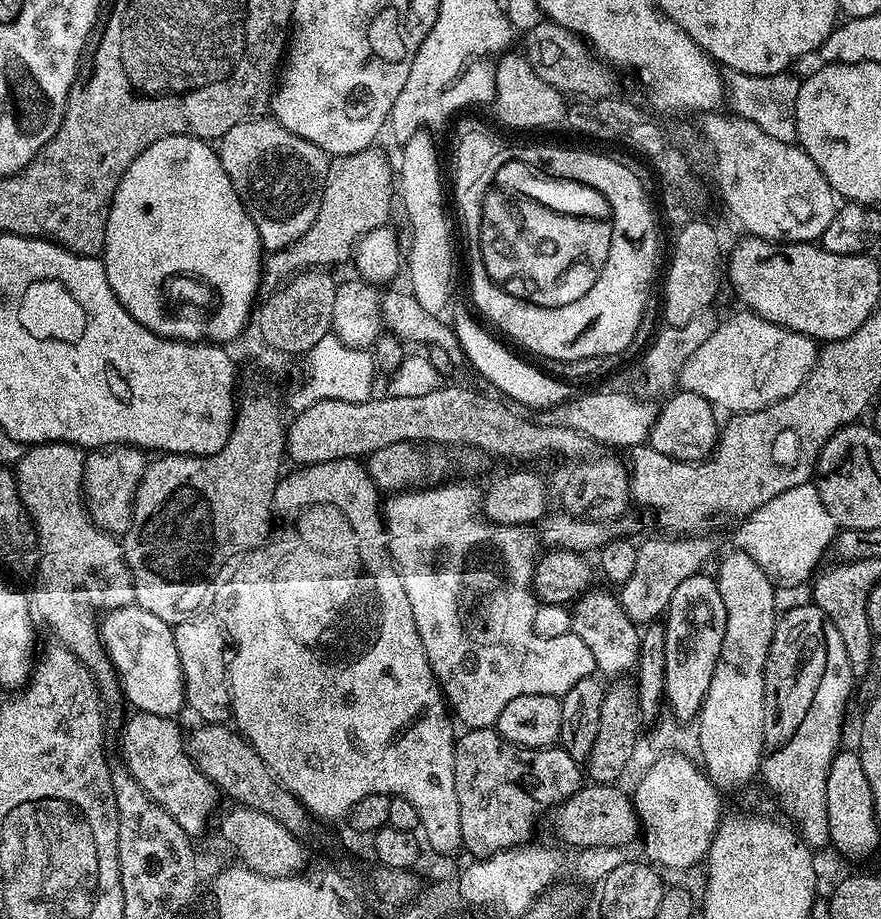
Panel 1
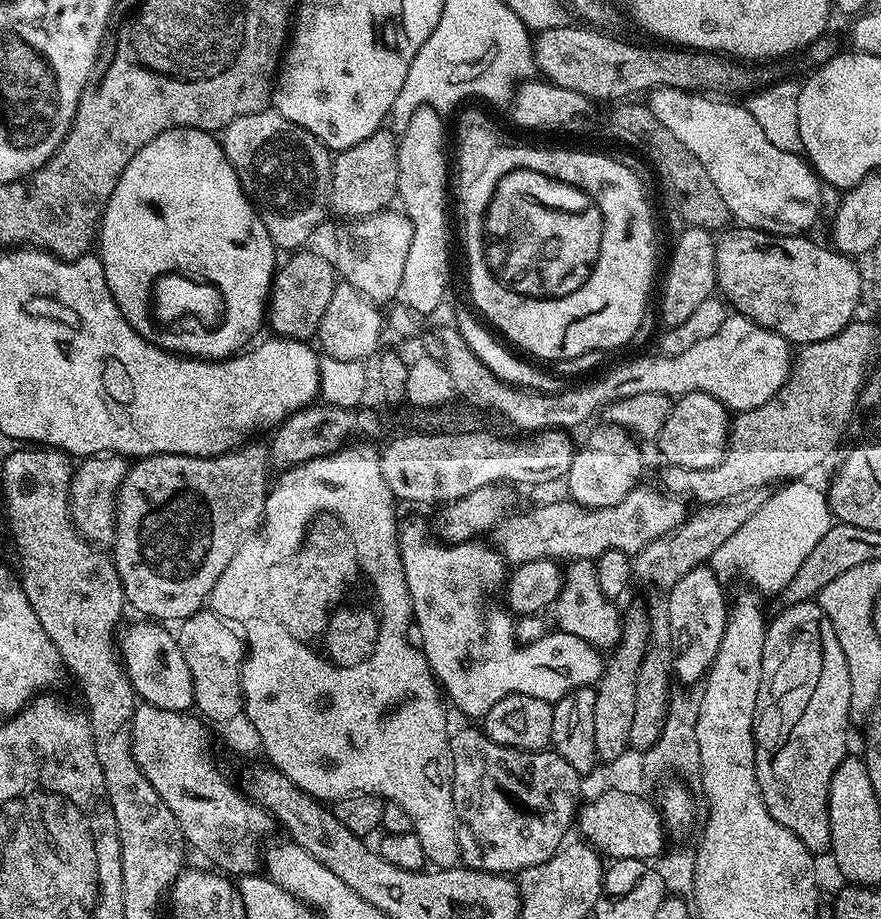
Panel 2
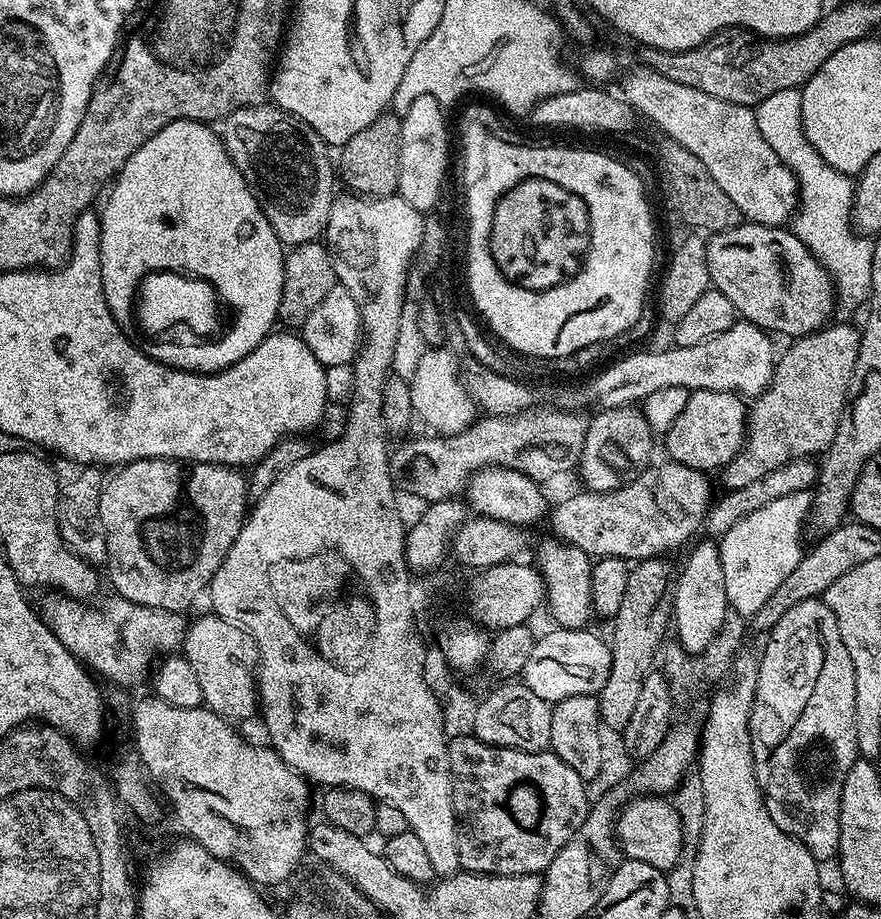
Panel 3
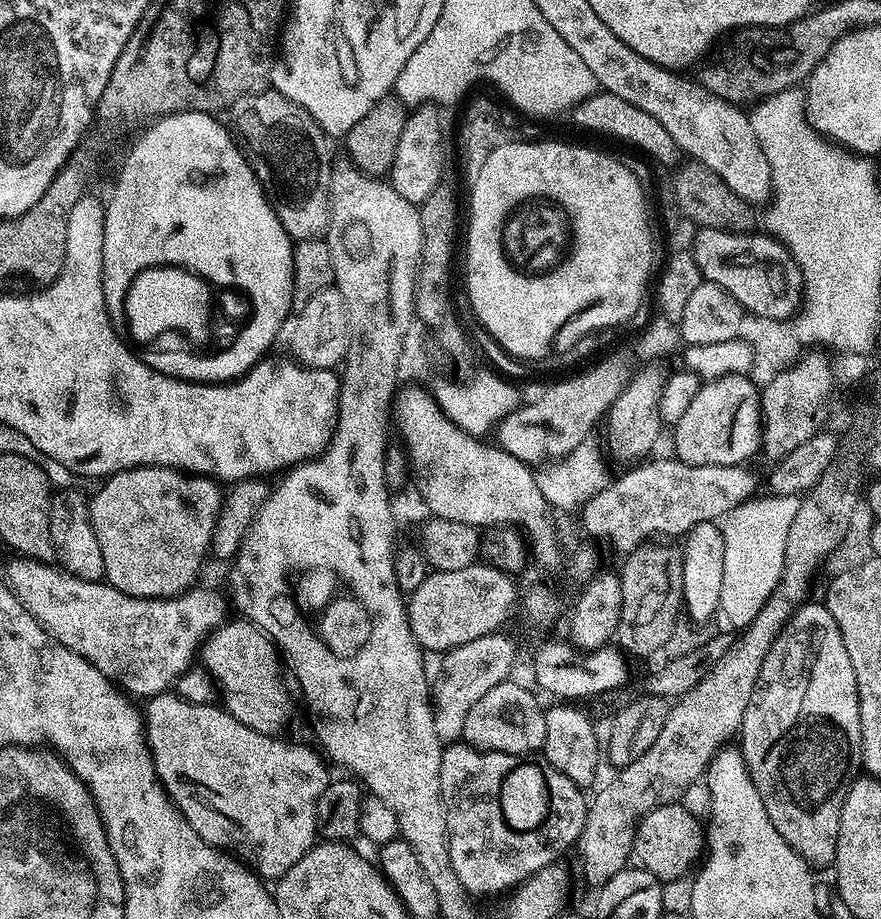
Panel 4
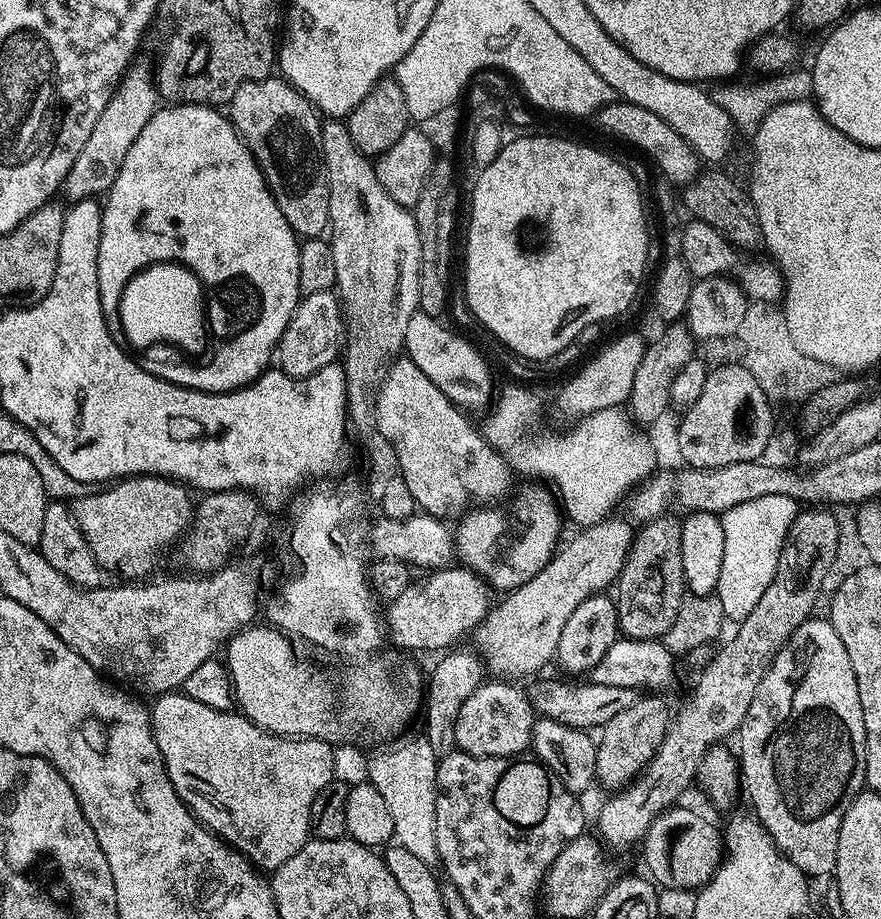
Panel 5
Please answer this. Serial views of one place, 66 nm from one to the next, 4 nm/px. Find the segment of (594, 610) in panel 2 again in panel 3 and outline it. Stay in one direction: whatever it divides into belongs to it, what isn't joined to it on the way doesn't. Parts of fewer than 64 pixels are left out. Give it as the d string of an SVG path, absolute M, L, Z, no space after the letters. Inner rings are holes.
M548 538L545 544L536 548L535 567L539 568L540 576L544 580L544 595L546 597L546 612L557 620L559 627L564 630L584 630L589 627L588 619L593 619L592 591L590 578L592 577L593 557L587 556L572 544L565 544L562 540Z

